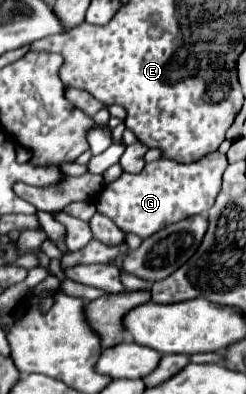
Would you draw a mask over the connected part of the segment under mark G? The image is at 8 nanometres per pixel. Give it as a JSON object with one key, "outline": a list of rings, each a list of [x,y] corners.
{"outline":[[[221,152],[207,154],[205,158],[181,164],[173,160],[157,160],[147,164],[139,174],[121,174],[115,182],[107,184],[95,200],[97,212],[111,218],[119,230],[137,234],[141,240],[153,236],[177,220],[185,220],[195,214],[207,212],[221,188],[221,176],[229,160]]]}

